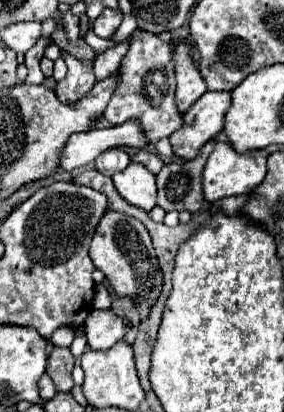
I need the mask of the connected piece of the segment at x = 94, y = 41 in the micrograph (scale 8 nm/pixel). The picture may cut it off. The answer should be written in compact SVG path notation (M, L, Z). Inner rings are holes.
M92 25L88 27L88 31L86 31L86 35L84 35L84 41L86 41L92 49L104 49L106 45L108 45L108 47L114 47L114 43L112 43L112 41L106 41L106 39L100 39L98 35L94 35Z

